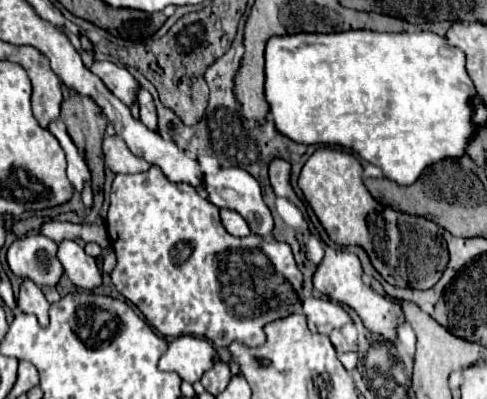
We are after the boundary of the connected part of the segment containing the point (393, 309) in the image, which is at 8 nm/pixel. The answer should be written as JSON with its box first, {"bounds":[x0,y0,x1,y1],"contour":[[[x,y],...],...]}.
{"bounds":[313,247,403,339],"contour":[[[325,247],[325,257],[313,275],[313,287],[337,303],[349,305],[361,317],[361,321],[365,323],[365,327],[369,331],[379,333],[387,339],[395,339],[397,337],[395,327],[403,321],[403,313],[401,313],[399,305],[393,299],[385,299],[385,297],[377,295],[369,285],[363,283],[361,275],[363,275],[363,271],[361,271],[361,263],[359,263],[357,255],[353,255],[349,251]]]}

